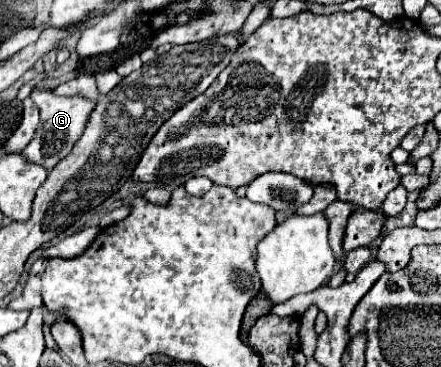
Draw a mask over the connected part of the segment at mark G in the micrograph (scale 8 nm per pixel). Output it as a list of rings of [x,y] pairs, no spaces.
[[[33,91],[31,99],[35,101],[35,105],[41,111],[41,127],[35,133],[33,141],[21,151],[21,155],[27,161],[33,161],[35,165],[43,165],[47,171],[51,171],[63,157],[69,155],[75,141],[81,137],[85,123],[89,119],[93,107],[97,105],[97,101],[87,101],[83,97],[57,97],[49,91]]]

